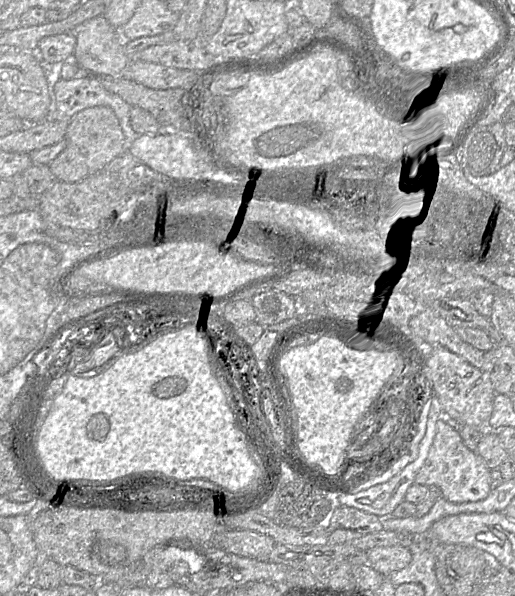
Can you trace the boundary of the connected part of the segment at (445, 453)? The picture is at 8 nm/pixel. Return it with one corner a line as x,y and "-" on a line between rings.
444,415
436,423
436,435
414,483
439,488
443,498
452,503
477,502
491,491
490,469
475,451
463,444
455,424

